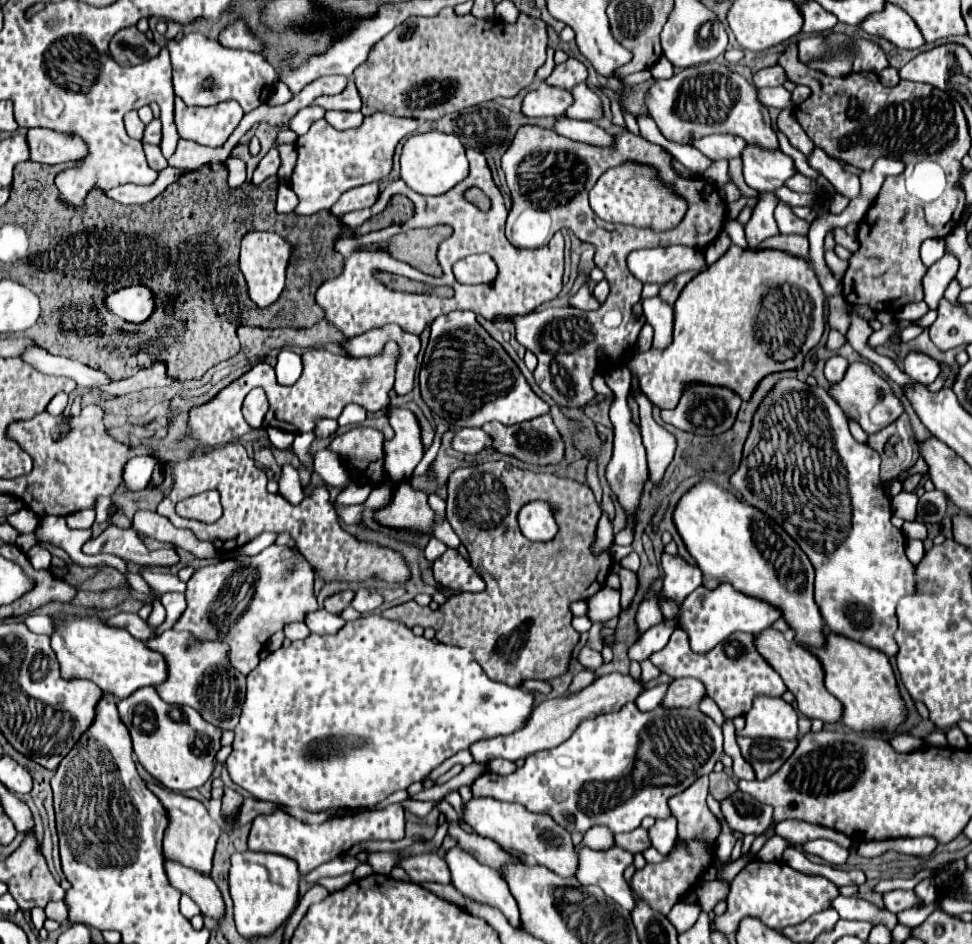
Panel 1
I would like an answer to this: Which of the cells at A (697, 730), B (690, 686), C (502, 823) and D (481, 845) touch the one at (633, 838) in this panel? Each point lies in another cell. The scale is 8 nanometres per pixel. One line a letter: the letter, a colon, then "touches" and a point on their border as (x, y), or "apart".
A: touches (626, 831)
B: apart
C: apart
D: apart

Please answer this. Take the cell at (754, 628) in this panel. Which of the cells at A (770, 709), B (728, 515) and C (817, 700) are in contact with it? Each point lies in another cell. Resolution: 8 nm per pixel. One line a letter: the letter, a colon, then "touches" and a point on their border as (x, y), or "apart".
A: apart
B: touches (744, 594)
C: touches (762, 630)

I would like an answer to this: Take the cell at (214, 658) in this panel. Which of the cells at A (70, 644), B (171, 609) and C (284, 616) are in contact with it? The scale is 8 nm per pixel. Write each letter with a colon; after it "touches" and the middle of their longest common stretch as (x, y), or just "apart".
A: touches (165, 662)
B: touches (162, 632)
C: touches (213, 640)

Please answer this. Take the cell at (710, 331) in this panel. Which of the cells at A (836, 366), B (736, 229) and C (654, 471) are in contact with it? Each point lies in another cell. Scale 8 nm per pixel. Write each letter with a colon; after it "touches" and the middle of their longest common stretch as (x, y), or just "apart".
A: apart
B: touches (740, 246)
C: touches (647, 397)

